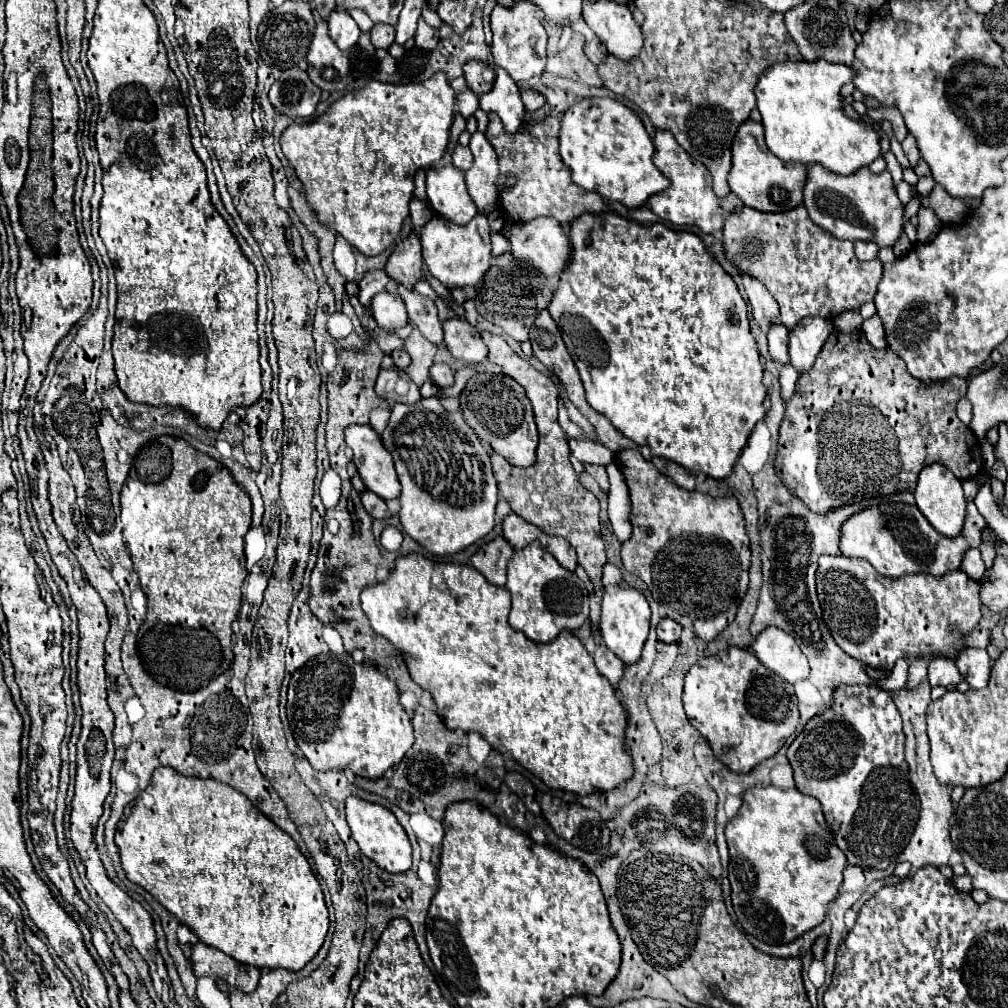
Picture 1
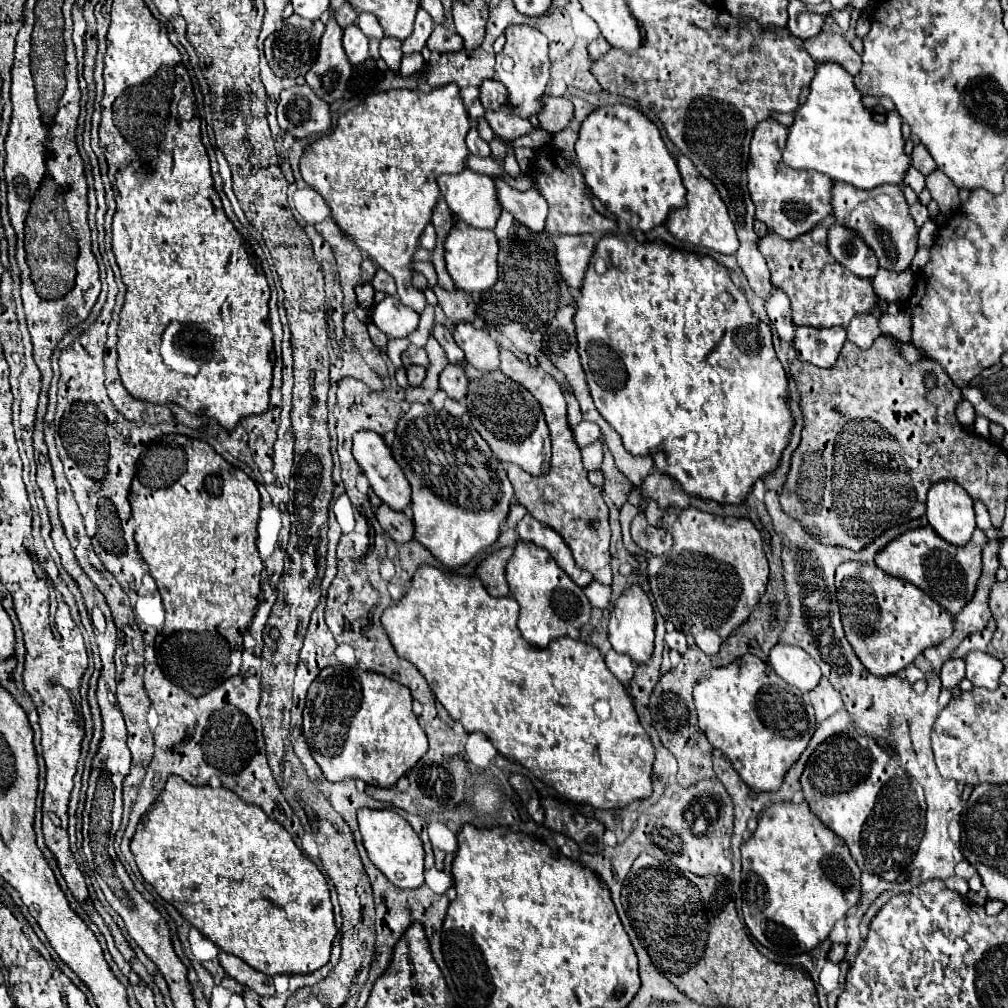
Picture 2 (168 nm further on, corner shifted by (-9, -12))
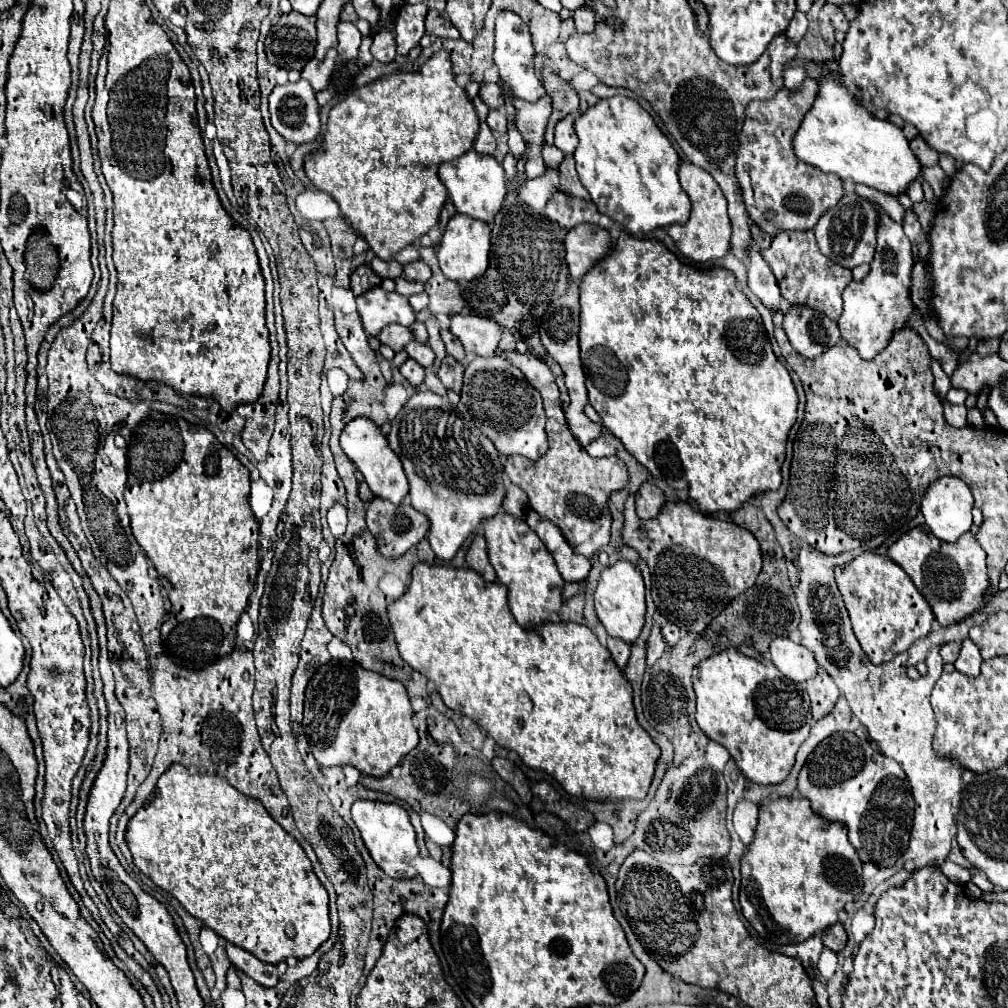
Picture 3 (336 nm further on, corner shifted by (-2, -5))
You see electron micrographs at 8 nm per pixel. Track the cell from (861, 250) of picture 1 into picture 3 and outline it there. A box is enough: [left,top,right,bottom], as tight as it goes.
[814,193,880,269]

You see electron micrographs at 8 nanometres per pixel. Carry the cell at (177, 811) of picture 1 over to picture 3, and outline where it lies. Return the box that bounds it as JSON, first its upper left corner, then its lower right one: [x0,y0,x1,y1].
[126,763,330,963]

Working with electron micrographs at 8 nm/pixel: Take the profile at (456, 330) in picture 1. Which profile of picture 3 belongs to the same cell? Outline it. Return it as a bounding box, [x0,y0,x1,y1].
[450,315,502,357]

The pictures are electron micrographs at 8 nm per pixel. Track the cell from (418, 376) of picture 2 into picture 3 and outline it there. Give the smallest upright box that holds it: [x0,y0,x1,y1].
[400,359,424,387]

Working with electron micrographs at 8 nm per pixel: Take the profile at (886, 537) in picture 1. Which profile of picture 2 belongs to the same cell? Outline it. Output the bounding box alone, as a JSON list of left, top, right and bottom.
[875,526,987,614]

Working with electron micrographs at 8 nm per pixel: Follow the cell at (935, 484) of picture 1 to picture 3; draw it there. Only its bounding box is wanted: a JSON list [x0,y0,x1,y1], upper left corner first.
[920,477,974,543]

